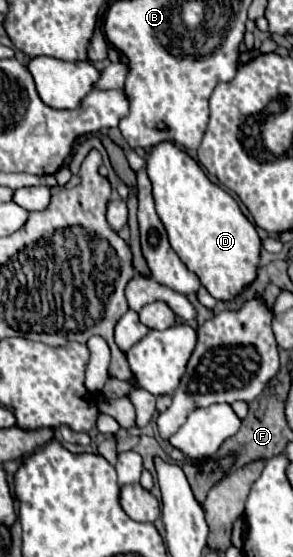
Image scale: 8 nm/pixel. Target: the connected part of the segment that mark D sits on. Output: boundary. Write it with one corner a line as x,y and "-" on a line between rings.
163,141
147,157
147,175
153,183
153,199
173,251
193,271
201,285
219,301
237,299
257,279
261,239
255,225
241,213
237,201
211,183
203,169
173,143

